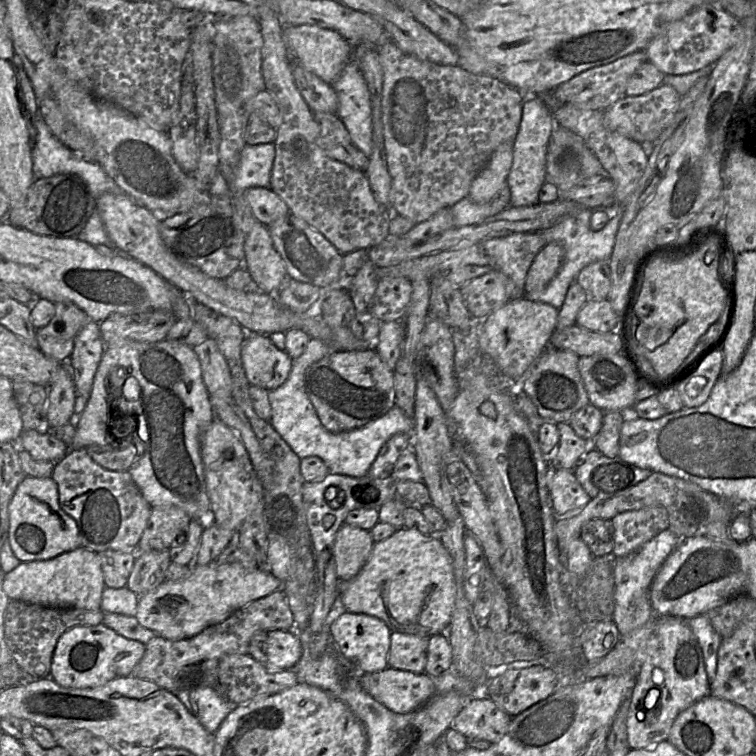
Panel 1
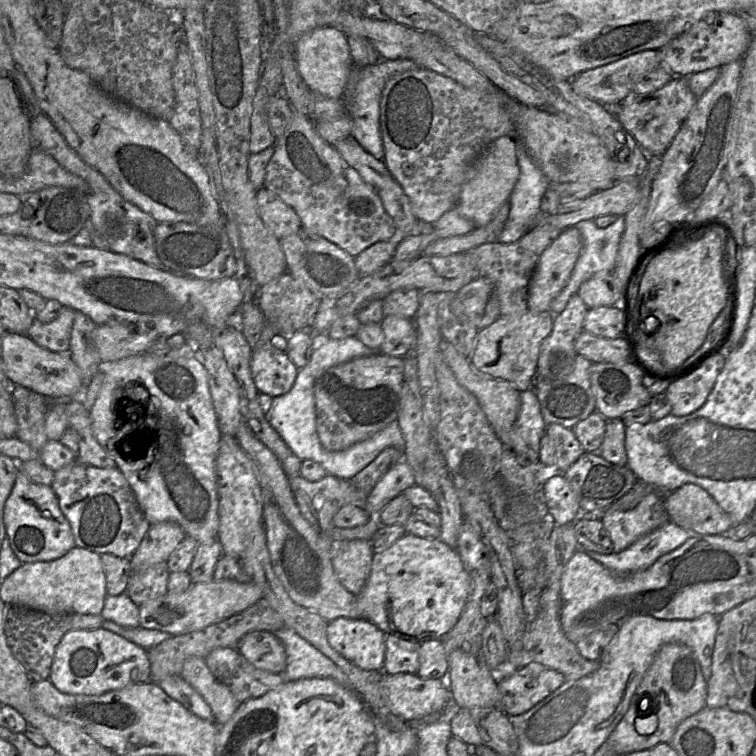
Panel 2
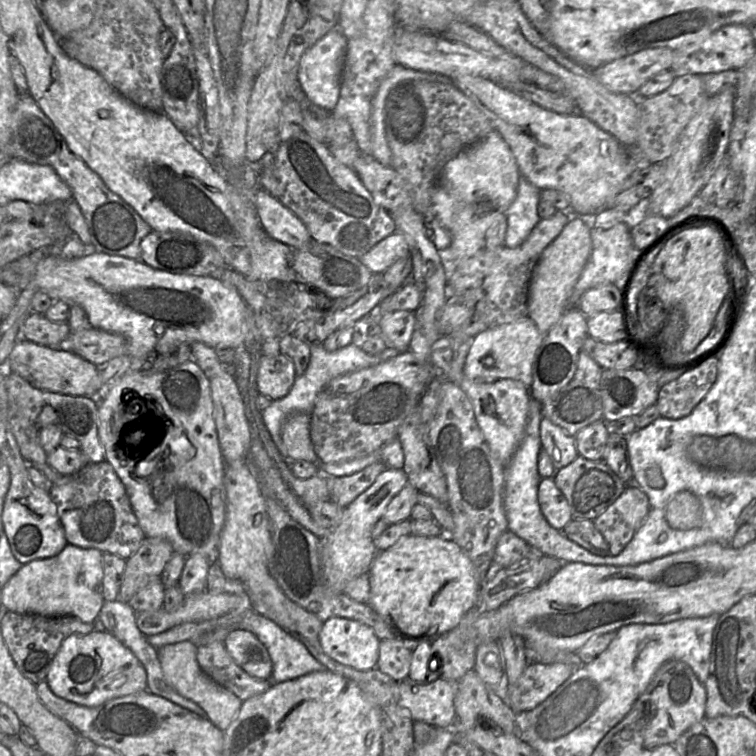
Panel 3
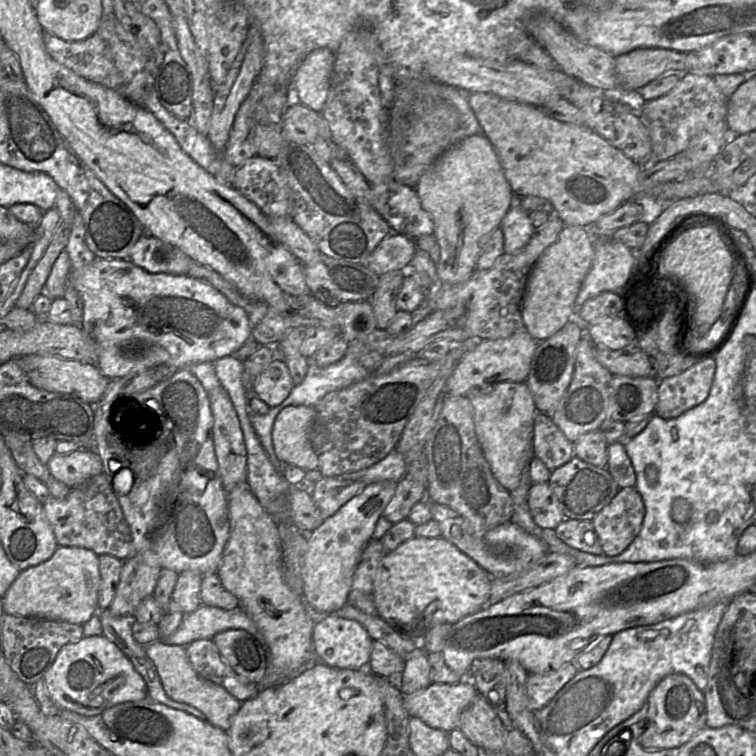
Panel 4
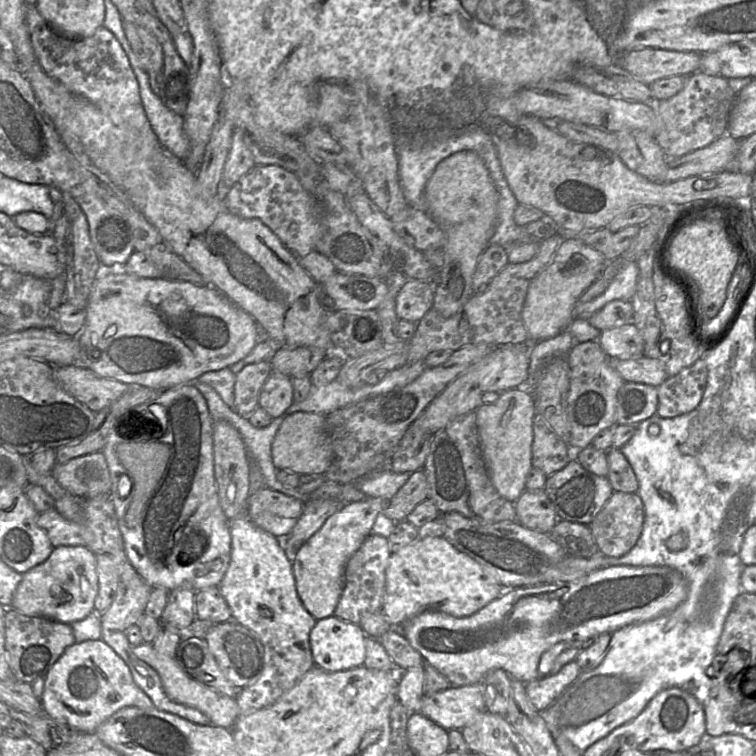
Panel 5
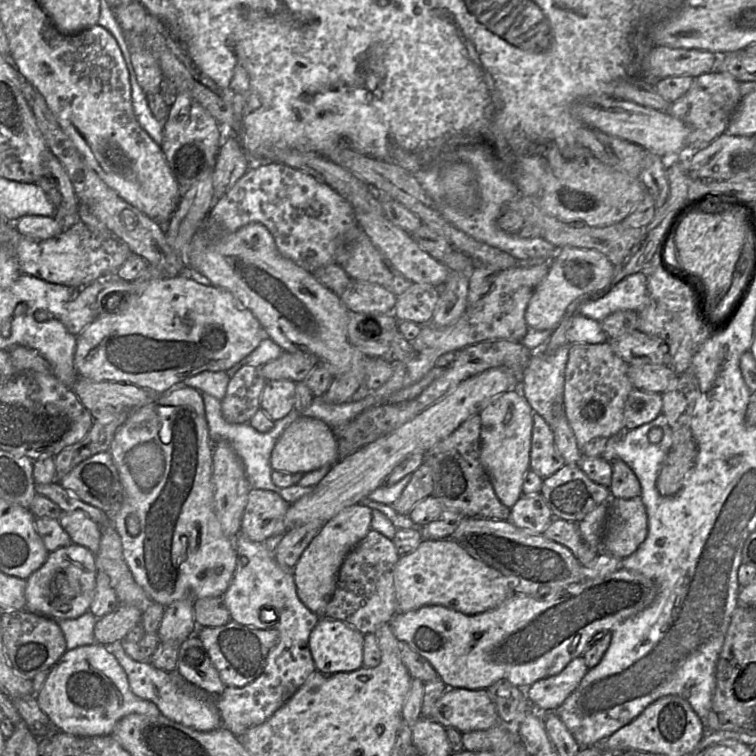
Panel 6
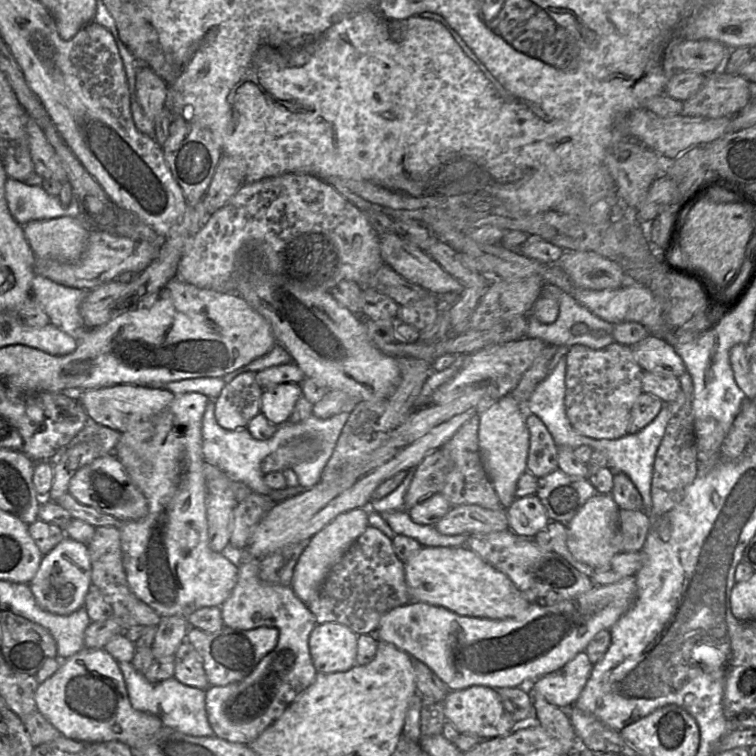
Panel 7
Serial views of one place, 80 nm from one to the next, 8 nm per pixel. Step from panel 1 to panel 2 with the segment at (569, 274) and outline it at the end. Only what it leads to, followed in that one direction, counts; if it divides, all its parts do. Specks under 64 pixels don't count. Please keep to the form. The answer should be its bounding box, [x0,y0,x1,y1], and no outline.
[550,216,625,315]

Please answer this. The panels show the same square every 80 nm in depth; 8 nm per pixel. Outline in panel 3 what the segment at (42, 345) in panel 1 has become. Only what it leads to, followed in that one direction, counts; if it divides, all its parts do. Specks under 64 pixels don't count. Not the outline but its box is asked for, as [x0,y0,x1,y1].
[19,312,69,348]

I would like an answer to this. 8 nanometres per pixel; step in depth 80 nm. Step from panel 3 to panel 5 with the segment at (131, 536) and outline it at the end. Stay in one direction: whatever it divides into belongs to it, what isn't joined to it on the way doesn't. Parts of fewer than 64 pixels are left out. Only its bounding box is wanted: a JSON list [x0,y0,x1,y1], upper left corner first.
[37,495,124,554]

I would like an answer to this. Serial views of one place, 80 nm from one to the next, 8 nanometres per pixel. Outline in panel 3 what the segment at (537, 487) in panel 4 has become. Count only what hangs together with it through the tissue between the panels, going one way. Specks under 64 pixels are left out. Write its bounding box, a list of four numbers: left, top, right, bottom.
[537,477,573,530]

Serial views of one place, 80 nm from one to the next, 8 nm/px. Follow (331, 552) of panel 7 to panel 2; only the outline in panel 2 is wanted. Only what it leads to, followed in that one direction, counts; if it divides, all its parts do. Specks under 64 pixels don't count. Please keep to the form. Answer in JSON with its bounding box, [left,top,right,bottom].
[364,454,414,518]

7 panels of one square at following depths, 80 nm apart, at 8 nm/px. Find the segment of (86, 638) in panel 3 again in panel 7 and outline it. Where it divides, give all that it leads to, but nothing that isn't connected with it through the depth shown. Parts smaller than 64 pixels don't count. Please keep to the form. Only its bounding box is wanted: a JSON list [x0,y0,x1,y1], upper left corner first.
[35,649,163,748]

